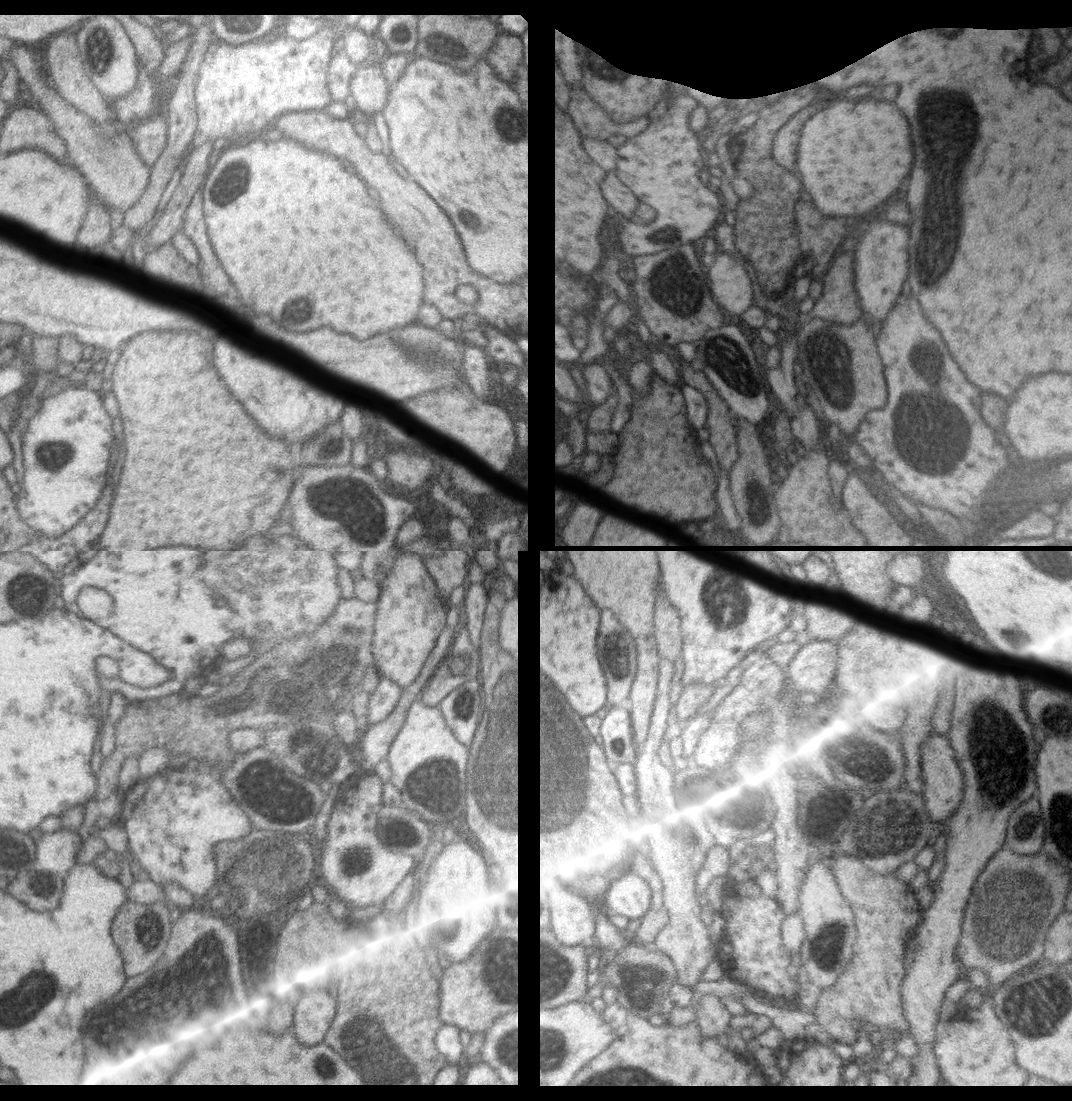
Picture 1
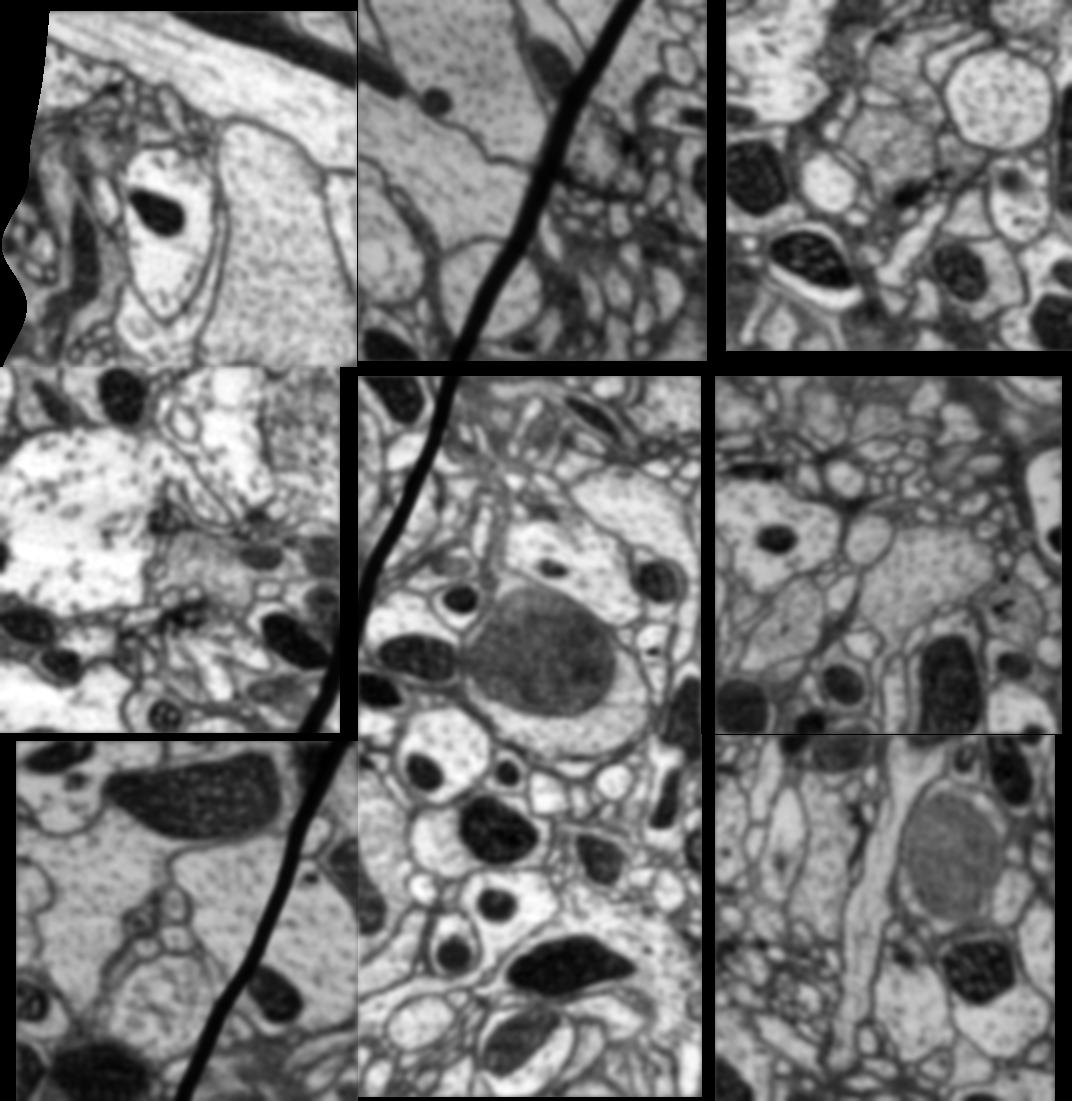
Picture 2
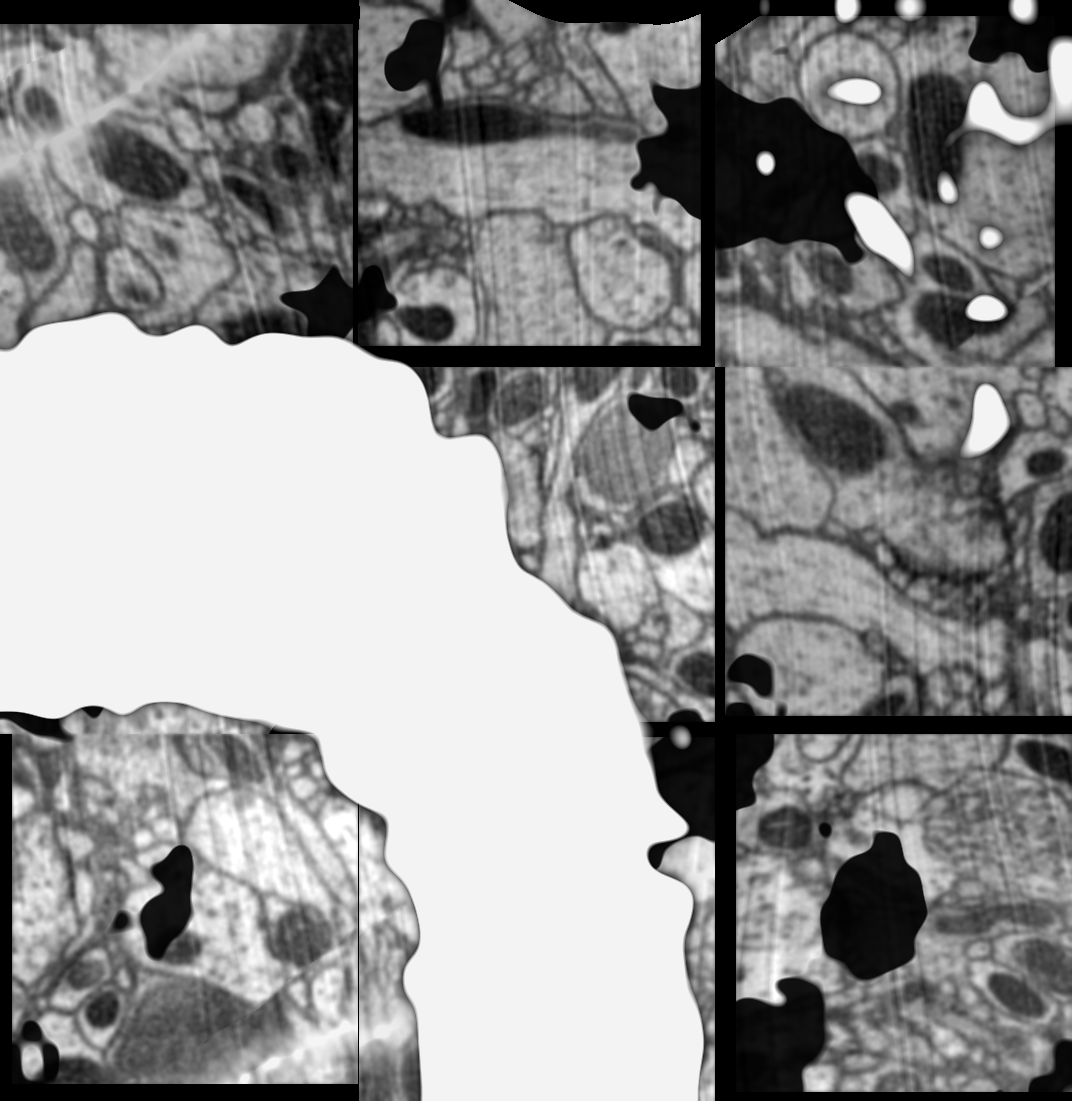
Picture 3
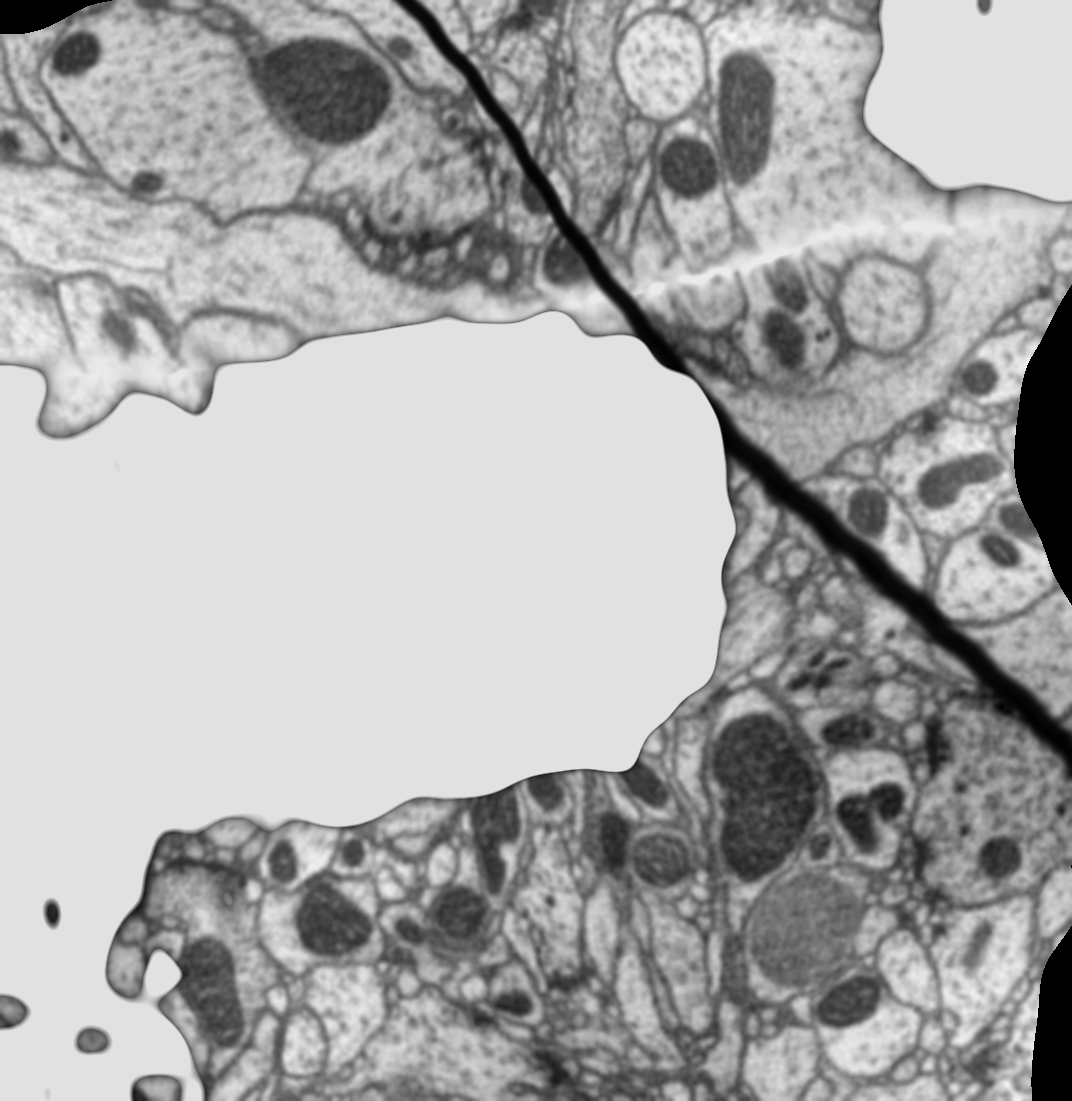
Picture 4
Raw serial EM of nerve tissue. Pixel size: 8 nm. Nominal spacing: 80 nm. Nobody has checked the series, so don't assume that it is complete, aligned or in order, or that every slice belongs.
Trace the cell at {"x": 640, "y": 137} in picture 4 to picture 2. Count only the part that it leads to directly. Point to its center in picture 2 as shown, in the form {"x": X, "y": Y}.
{"x": 963, "y": 160}

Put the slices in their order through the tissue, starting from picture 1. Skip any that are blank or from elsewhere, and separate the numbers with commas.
1, 2, 3, 4

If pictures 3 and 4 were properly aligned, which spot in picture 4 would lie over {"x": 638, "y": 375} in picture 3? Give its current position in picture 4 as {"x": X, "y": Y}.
{"x": 819, "y": 844}

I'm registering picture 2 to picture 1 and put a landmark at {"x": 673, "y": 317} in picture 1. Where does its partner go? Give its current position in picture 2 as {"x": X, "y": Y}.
{"x": 739, "y": 204}

